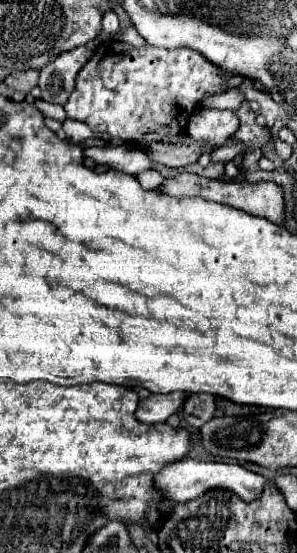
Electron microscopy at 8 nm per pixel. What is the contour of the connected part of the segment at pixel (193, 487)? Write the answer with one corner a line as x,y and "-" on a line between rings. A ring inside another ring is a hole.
182,459
178,463
166,465
158,473
158,477
154,477
154,481
156,481
158,489
164,491
164,497
168,501
174,501
174,503
184,503
184,501
196,499
198,495
204,495
210,489
228,489
228,491
236,493
240,499
250,503
262,495
262,489
264,489
268,479
264,475
258,475
258,473
244,469
238,463
220,463
220,461
204,463
204,461
196,461
196,459

